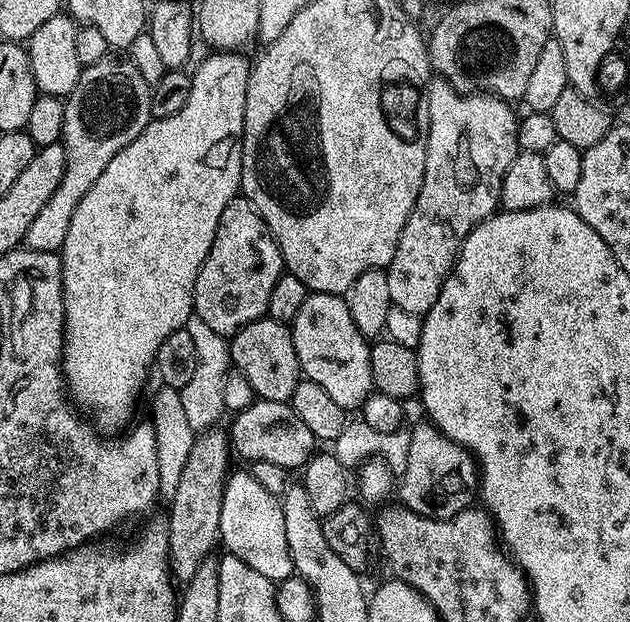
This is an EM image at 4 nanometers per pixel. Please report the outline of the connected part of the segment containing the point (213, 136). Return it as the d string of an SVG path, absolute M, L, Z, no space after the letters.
M240 53L209 56L192 75L186 109L174 113L174 117L153 119L135 141L112 158L102 177L82 197L66 233L62 248L64 381L71 398L85 412L93 411L108 427L127 421L136 394L156 362L158 345L170 333L181 330L193 314L200 267L210 253L220 218L240 191L240 148L250 63Z

